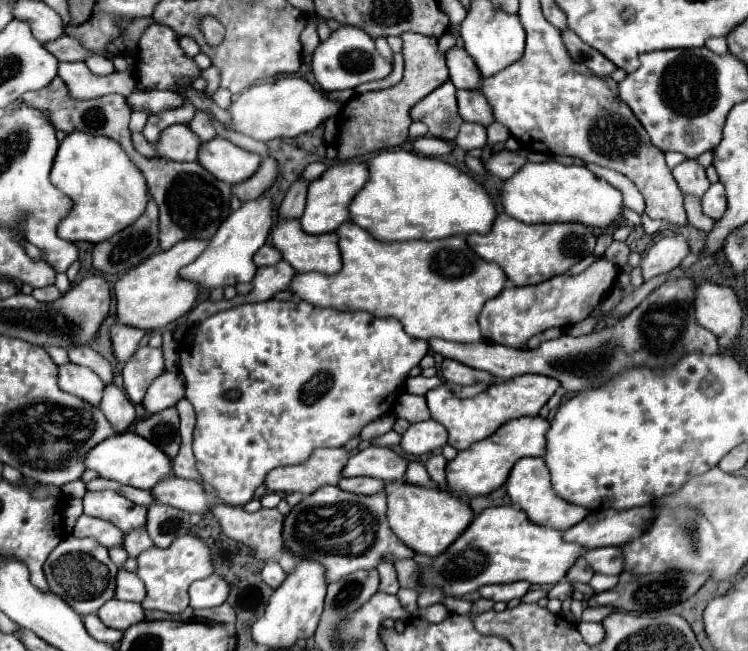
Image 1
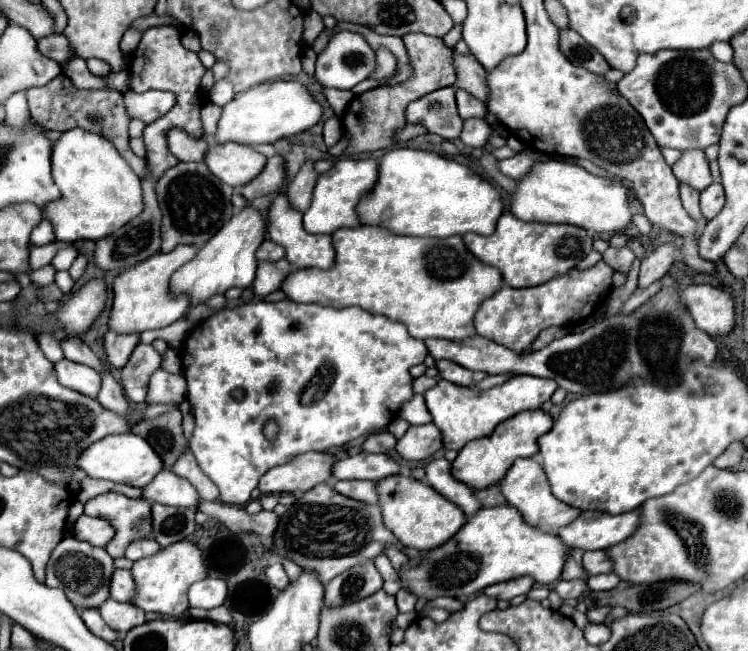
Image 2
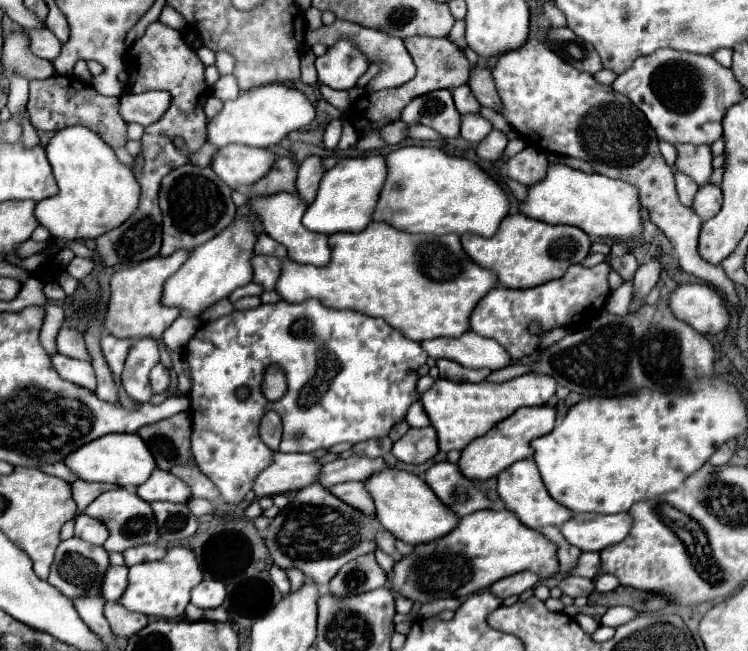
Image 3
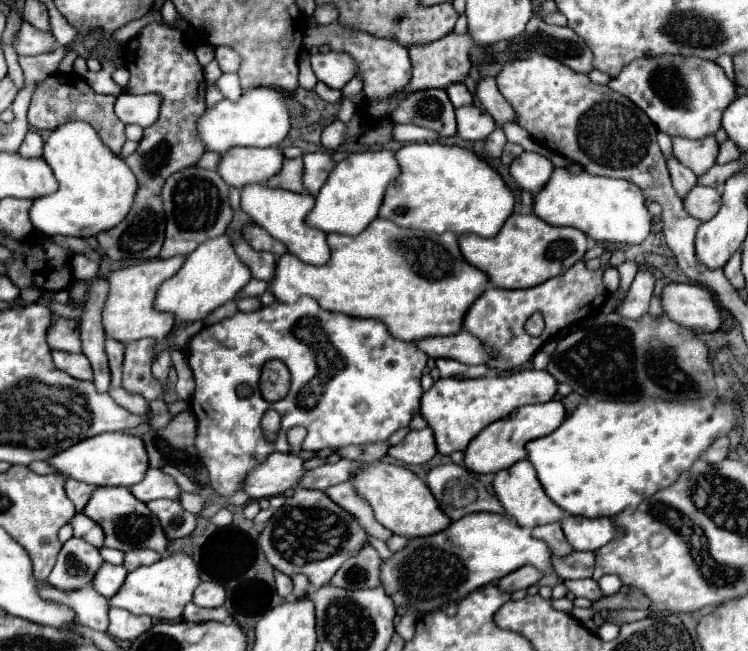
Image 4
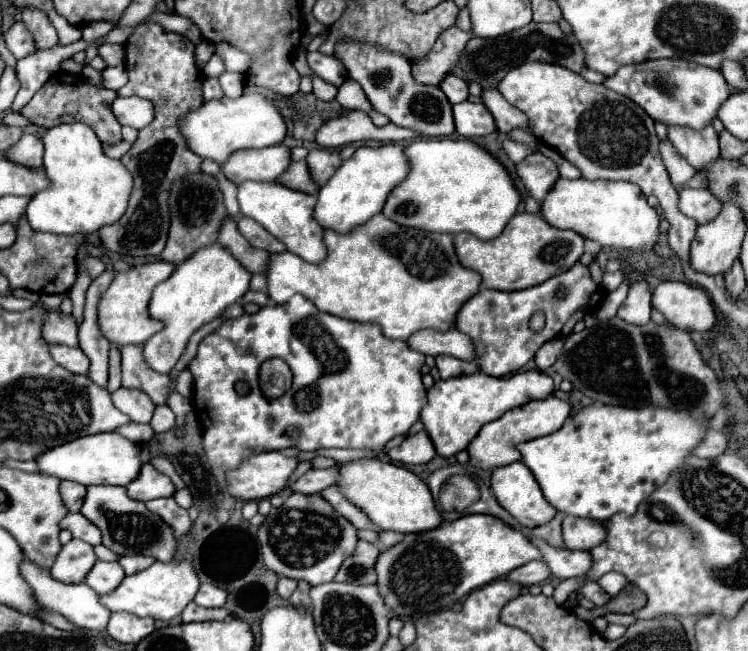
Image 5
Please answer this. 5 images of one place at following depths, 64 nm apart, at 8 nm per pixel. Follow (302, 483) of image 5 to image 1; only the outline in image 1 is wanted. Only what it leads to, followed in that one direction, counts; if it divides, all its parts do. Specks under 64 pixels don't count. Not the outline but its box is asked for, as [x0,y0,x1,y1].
[342,446,406,482]

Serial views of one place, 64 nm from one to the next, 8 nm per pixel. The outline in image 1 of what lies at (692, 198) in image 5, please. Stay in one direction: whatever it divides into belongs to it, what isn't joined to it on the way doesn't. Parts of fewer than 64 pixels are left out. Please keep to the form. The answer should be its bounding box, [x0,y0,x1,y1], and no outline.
[702,182,726,220]

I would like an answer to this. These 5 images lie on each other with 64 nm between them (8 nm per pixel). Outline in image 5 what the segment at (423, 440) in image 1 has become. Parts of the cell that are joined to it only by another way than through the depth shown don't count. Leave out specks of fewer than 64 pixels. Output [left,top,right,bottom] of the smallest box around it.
[388,430,436,464]

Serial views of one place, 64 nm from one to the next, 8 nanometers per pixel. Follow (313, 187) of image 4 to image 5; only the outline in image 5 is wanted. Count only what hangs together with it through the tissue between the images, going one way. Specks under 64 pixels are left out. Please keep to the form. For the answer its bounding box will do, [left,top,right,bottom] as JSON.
[306,148,342,186]

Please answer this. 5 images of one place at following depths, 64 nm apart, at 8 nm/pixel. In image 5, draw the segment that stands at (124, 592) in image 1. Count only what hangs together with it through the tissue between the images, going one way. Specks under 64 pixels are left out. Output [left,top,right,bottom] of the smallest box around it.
[86,560,126,594]

